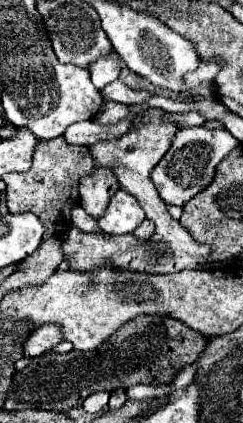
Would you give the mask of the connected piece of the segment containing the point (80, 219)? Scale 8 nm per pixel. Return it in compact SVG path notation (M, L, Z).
M75 206L73 212L71 212L71 222L73 226L77 226L79 230L85 230L85 232L97 232L99 226L95 222L95 218L91 214L87 214L81 206Z

